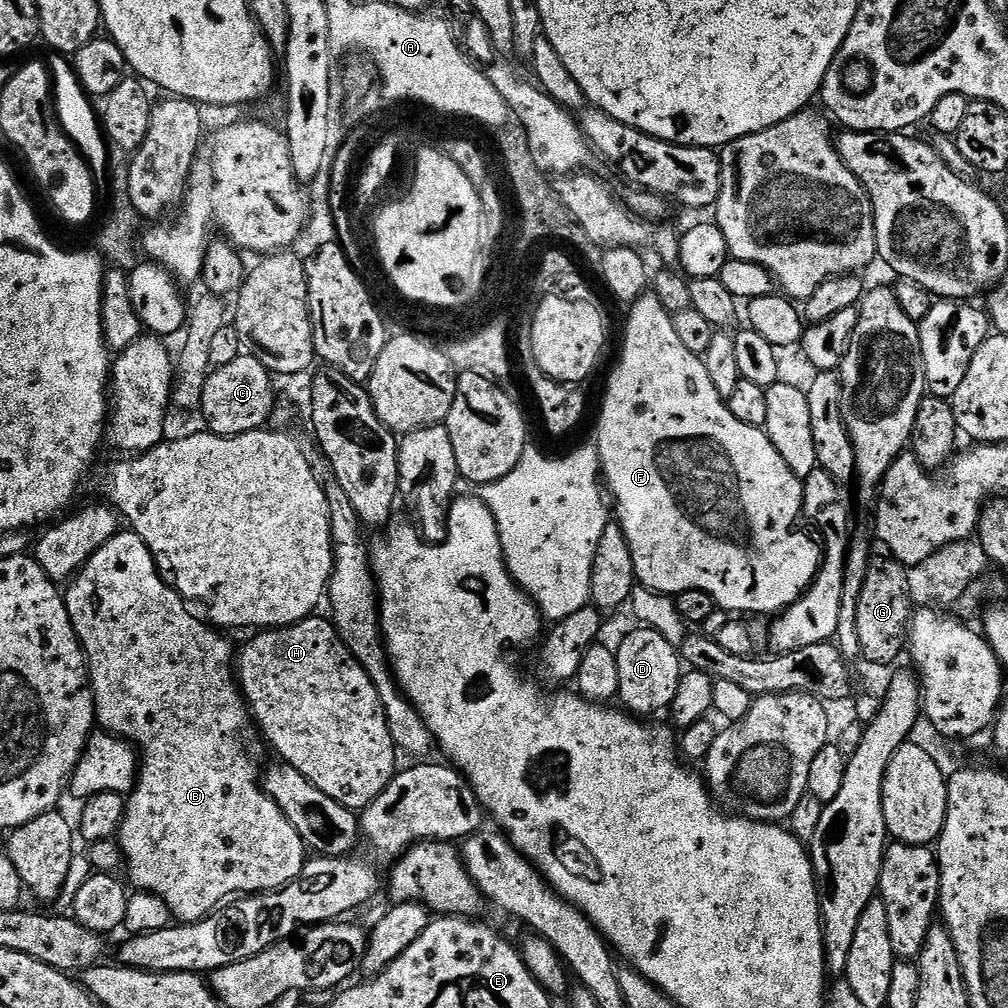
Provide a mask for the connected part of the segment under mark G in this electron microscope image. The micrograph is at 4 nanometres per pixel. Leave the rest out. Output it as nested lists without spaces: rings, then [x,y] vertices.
[[[895,558],[887,559],[873,559],[866,572],[866,582],[862,584],[862,594],[858,598],[856,617],[860,655],[872,664],[892,664],[903,652],[905,655],[914,615],[908,568]]]

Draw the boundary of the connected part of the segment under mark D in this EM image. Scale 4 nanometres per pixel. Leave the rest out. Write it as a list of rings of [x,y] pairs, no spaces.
[[[636,626],[636,629],[615,649],[618,658],[619,703],[629,713],[640,718],[652,718],[655,712],[671,709],[678,693],[682,675],[682,656],[678,648],[655,628]]]

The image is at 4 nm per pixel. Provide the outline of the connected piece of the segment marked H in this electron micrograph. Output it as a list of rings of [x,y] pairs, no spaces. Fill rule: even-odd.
[[[313,614],[286,628],[261,631],[238,652],[238,683],[255,723],[260,724],[283,763],[294,766],[322,794],[342,806],[363,810],[374,803],[378,794],[396,775],[398,749],[392,741],[388,719],[374,682],[340,639],[331,619]]]

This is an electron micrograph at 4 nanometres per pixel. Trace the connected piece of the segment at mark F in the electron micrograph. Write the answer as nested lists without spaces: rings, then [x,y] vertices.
[[[654,294],[641,296],[627,309],[627,312],[628,325],[624,328],[624,349],[620,352],[620,361],[617,362],[616,369],[608,380],[608,389],[604,392],[604,405],[600,408],[600,425],[596,428],[594,444],[600,454],[603,483],[610,496],[610,491],[612,491],[612,496],[616,499],[614,516],[626,534],[626,542],[634,558],[637,581],[645,588],[663,594],[704,591],[713,597],[721,609],[731,614],[737,614],[737,612],[783,613],[784,609],[795,604],[808,591],[822,563],[821,545],[817,541],[815,544],[804,532],[792,532],[796,519],[799,521],[804,511],[804,481],[797,478],[794,470],[790,470],[790,466],[786,466],[782,454],[774,450],[774,442],[770,442],[763,428],[746,426],[746,422],[738,422],[738,418],[730,414],[726,401],[720,397],[718,390],[714,390],[714,382],[710,382],[710,374],[706,374],[703,359],[690,354],[690,350],[682,346],[674,330],[672,313],[666,311],[662,302],[658,302]]]

